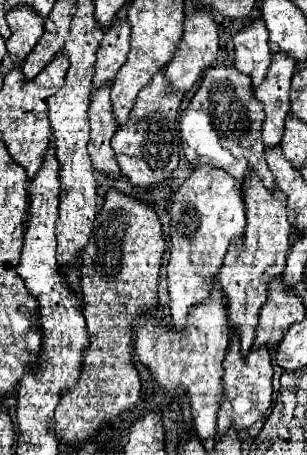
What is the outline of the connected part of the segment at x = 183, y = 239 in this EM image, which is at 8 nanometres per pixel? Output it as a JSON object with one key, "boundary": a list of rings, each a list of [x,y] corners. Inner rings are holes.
{"boundary":[[[196,168],[180,186],[170,210],[170,258],[168,258],[168,290],[170,312],[178,332],[184,332],[186,318],[194,306],[210,298],[216,274],[224,264],[224,256],[232,242],[242,240],[246,212],[236,180],[214,168]]]}

